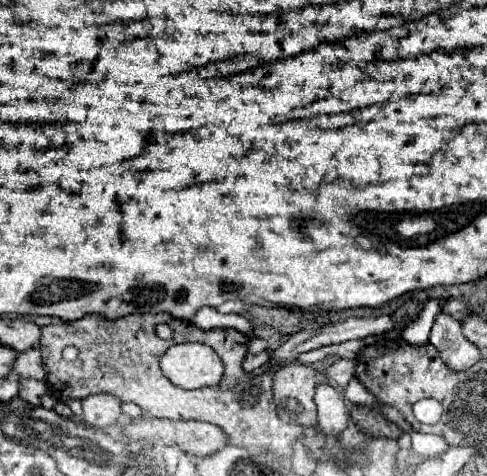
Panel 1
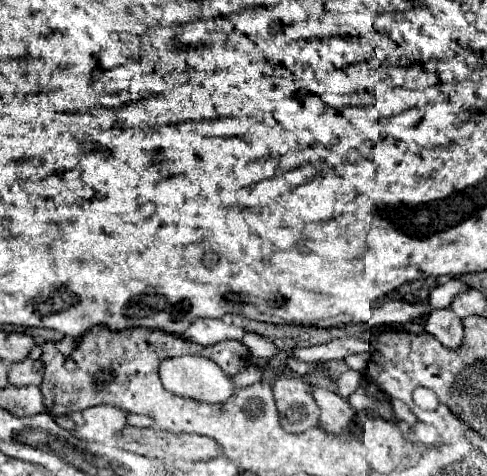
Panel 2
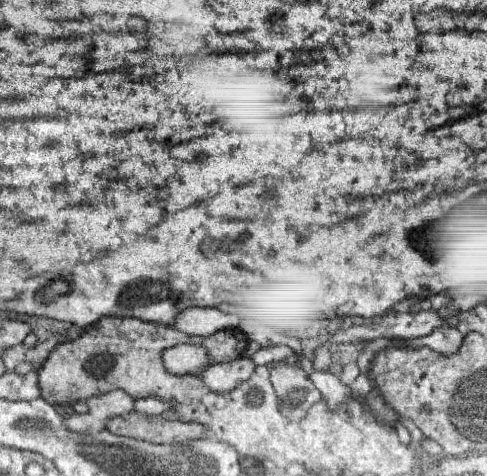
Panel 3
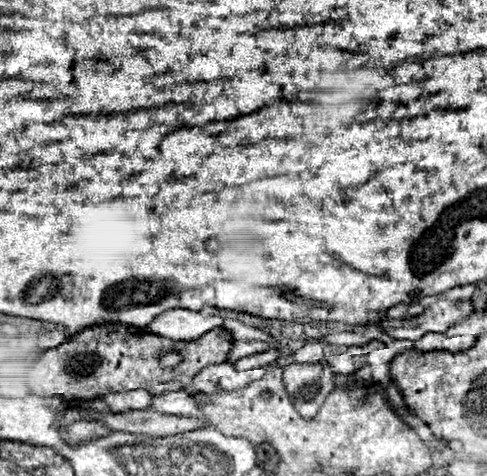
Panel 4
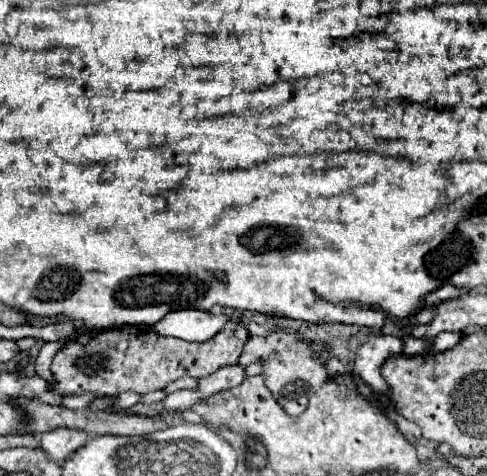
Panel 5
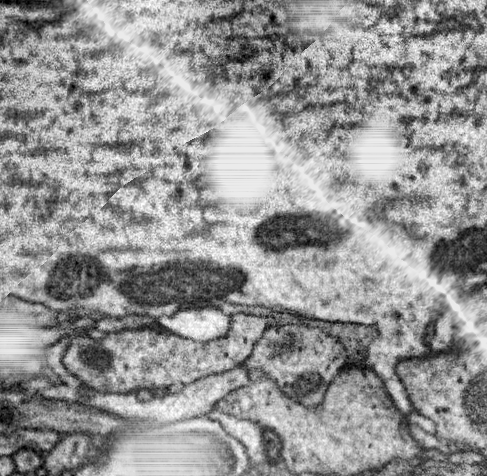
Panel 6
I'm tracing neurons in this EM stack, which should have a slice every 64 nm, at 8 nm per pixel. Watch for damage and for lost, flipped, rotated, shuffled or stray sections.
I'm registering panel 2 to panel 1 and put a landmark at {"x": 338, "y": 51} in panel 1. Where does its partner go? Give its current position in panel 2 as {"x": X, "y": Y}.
{"x": 339, "y": 63}

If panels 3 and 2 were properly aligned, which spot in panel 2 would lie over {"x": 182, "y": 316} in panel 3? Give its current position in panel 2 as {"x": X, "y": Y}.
{"x": 183, "y": 328}

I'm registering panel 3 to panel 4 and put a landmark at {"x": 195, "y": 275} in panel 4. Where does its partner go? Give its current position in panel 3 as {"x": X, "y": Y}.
{"x": 209, "y": 273}

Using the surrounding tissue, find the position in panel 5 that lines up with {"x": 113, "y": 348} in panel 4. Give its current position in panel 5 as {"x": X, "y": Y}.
{"x": 127, "y": 346}

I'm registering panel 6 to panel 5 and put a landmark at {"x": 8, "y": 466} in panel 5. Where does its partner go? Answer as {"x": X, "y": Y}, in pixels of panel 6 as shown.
{"x": 21, "y": 463}

